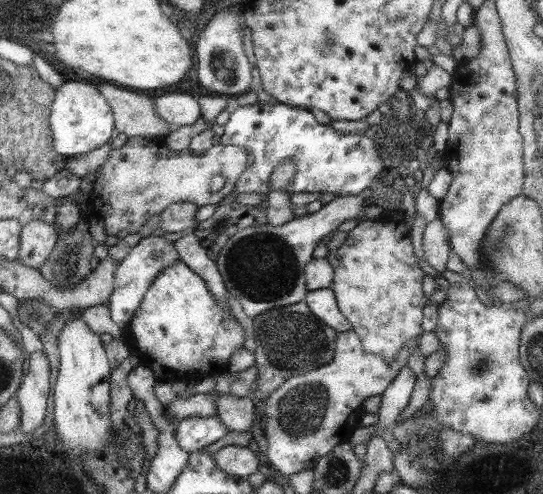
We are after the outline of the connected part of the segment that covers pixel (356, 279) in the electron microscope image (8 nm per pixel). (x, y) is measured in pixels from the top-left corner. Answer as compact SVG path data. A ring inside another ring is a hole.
M395 211L385 212L372 221L360 220L347 232L346 240L324 256L333 270L329 289L335 295L340 314L351 323L351 330L359 335L363 350L381 356L387 364L393 361L395 354L411 338L418 338L422 334L422 308L426 304L426 298L422 294L424 272L418 266L418 258L412 252L408 236L410 224L402 216L395 218Z

